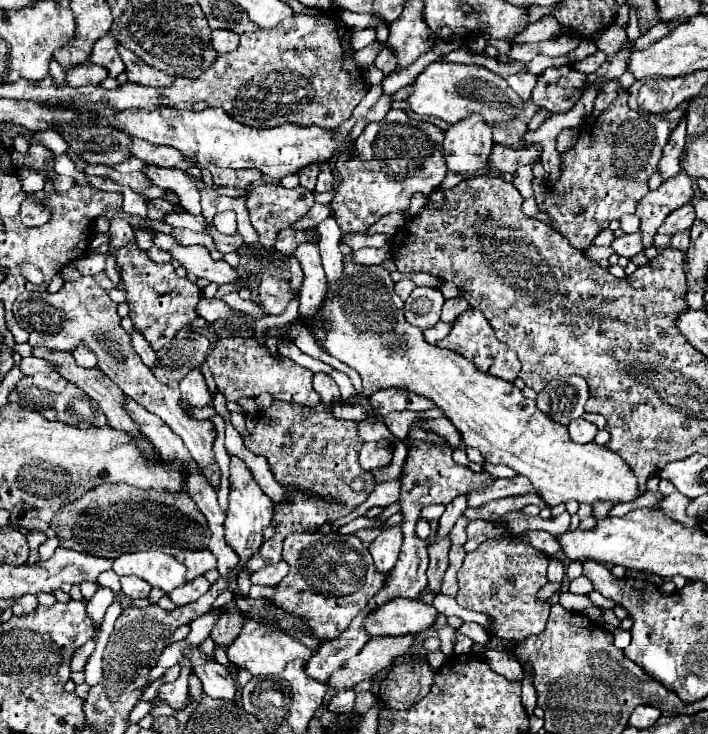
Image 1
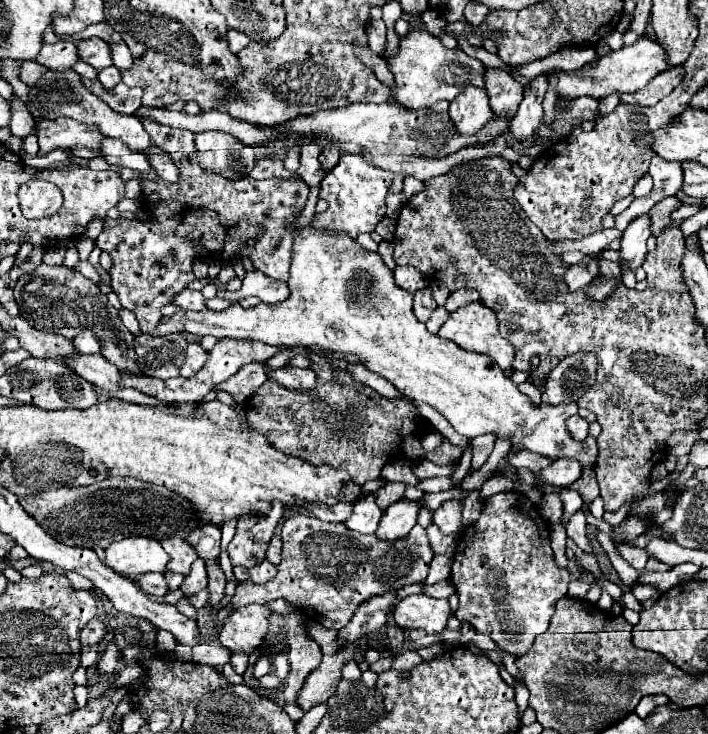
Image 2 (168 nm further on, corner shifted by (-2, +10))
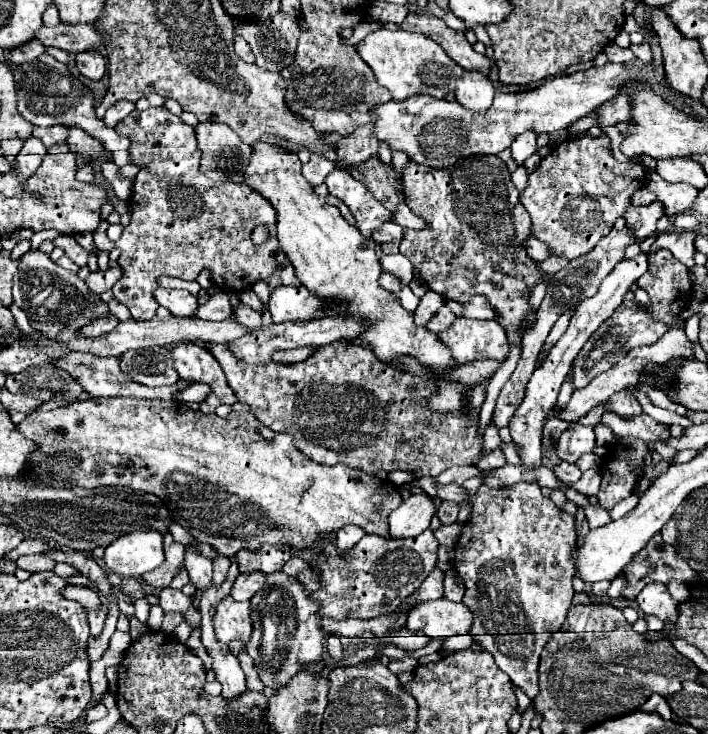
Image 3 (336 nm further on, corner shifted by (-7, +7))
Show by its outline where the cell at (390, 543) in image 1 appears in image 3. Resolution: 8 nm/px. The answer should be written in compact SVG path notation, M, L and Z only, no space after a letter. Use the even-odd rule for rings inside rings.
M419 493L405 499L395 511L389 515L389 535L393 539L405 539L421 535L435 513L435 505L429 495Z

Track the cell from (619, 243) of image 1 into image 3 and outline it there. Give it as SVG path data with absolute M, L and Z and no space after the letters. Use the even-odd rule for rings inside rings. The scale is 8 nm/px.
M531 237L525 245L527 245L527 253L529 253L533 259L537 259L537 261L545 261L547 257L551 257L549 247L543 245L543 243L539 243L537 237Z

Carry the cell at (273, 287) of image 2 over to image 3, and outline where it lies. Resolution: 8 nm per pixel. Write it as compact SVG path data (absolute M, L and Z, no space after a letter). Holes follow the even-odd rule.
M303 285L275 287L269 297L269 313L273 315L273 323L323 317L319 297L311 295L311 291L307 291Z

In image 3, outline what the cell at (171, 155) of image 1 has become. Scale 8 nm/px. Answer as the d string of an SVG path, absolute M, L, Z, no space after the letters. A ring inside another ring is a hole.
M41 55L35 63L23 63L15 71L15 85L19 95L19 113L33 125L49 127L49 125L71 125L81 127L85 133L99 139L107 151L127 151L131 145L131 139L117 133L115 129L107 127L103 119L95 113L95 93L91 87L83 85L77 77L71 75L69 67L53 59L51 55Z

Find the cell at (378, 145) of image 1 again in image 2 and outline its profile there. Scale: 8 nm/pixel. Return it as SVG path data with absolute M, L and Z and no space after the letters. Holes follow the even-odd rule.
M340 156L338 164L326 172L320 182L320 196L328 200L328 210L316 214L314 224L330 230L344 230L352 238L358 238L362 232L374 232L376 224L386 216L386 192L392 184L394 174L374 168L360 156Z

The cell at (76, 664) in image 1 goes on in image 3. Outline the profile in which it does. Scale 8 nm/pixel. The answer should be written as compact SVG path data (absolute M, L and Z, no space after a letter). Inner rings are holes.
M105 609L101 611L89 611L89 627L91 627L91 635L99 637L103 631L103 623L105 623Z

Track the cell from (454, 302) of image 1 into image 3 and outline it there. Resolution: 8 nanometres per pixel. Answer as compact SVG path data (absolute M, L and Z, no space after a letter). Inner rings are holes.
M473 295L471 301L463 303L463 317L469 319L495 319L495 313L483 295Z

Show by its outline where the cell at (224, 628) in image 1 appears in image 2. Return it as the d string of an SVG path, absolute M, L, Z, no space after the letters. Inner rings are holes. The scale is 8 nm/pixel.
M206 560L206 572L208 572L208 590L210 590L210 604L216 606L224 598L224 586L226 578L220 570L218 560Z

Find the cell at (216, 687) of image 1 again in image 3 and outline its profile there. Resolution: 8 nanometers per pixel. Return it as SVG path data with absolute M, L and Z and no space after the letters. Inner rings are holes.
M123 579L121 591L131 599L131 603L135 603L139 599L147 599L147 591L143 589L143 581L141 579Z

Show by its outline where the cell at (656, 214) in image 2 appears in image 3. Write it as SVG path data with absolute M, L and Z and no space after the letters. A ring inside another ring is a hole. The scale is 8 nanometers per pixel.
M653 201L649 205L641 205L641 207L635 207L631 205L627 211L625 211L625 219L627 219L627 225L635 231L635 237L637 239L645 239L653 233L657 233L657 219L665 213L665 207L661 201Z

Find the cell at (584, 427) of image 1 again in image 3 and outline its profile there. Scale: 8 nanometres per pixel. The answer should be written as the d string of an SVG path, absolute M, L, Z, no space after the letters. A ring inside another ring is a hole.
M571 423L571 427L561 433L561 439L557 445L557 455L563 461L575 463L579 459L579 455L591 453L593 447L595 447L593 427L587 427L581 423Z

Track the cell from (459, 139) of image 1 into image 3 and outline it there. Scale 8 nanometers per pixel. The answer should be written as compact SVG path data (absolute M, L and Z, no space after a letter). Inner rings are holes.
M465 71L463 77L457 81L455 89L457 103L461 103L467 111L485 113L491 107L495 97L495 87L485 75L475 75L473 71Z

